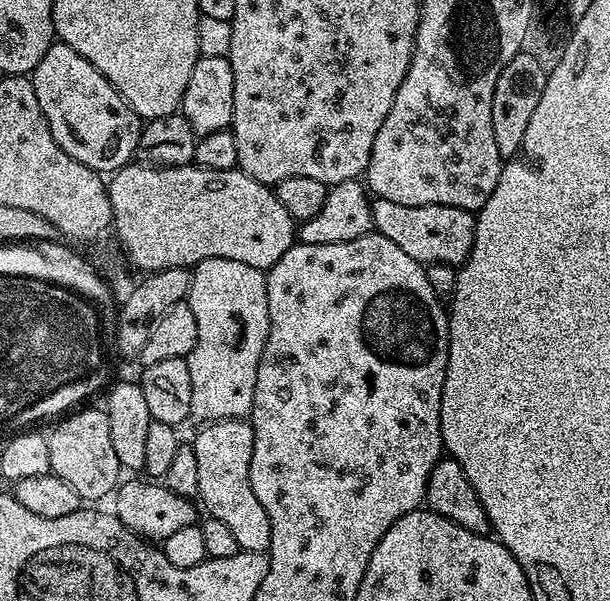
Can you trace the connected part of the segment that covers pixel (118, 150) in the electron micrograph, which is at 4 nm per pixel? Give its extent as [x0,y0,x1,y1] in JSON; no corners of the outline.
[29,42,141,174]

